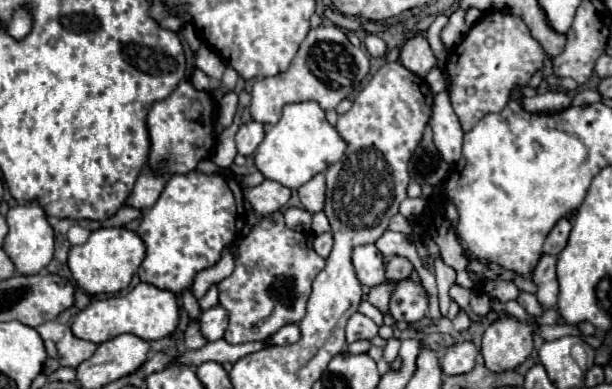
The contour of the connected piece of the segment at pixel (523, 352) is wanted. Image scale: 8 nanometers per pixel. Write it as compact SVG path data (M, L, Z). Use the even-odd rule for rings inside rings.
M501 318L483 334L481 356L491 372L515 370L533 350L533 326L515 318Z

